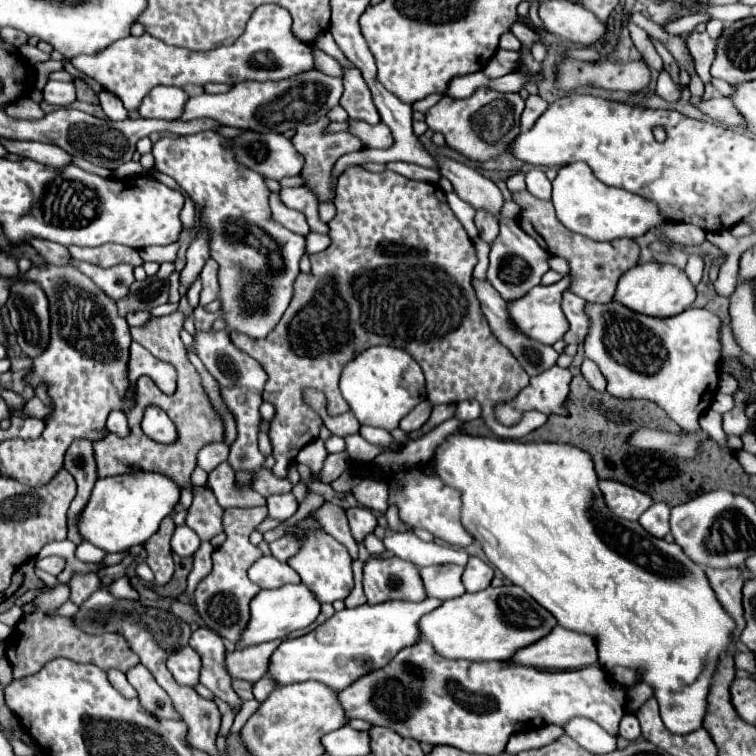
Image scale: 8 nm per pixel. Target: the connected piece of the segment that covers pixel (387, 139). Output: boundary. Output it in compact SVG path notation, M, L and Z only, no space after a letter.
M351 118L347 120L347 124L349 132L357 136L365 148L389 148L389 144L393 144L393 136L385 124L371 126L363 120L351 120Z

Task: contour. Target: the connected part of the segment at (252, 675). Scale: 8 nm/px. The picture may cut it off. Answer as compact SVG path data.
M274 640L245 648L245 650L233 650L225 658L225 668L231 678L257 682L267 674L267 662L282 640Z

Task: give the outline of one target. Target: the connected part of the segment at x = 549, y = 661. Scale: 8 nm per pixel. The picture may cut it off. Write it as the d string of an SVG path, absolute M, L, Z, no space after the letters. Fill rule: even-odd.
M555 626L541 640L519 648L509 662L537 670L573 670L597 664L597 650L589 636Z

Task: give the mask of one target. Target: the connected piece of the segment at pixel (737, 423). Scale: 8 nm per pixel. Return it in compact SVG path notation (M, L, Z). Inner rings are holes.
M737 390L735 398L737 398L737 408L723 414L723 430L727 436L743 436L749 428L749 418L745 416L747 396L741 390Z

